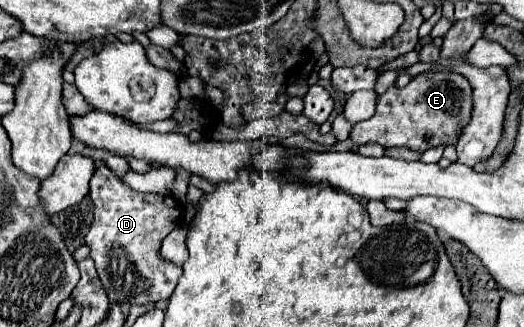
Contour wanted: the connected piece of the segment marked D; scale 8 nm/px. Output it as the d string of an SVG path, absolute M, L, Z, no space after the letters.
M105 163L97 167L91 179L89 197L95 205L95 219L85 235L85 243L91 247L91 259L95 261L95 269L109 299L119 303L169 299L181 277L181 267L161 261L157 253L163 237L177 225L179 201L173 195L137 193L129 189L129 185L121 183Z

